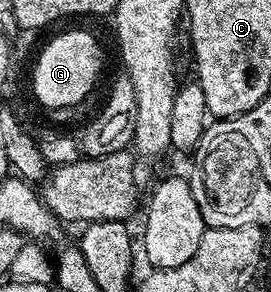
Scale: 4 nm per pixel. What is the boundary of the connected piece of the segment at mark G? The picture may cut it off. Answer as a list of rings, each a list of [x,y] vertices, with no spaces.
[[[72,28],[69,32],[64,32],[61,36],[56,36],[40,52],[40,57],[36,60],[36,69],[32,72],[32,92],[36,95],[36,100],[45,110],[61,108],[62,106],[74,106],[82,102],[88,96],[93,95],[92,87],[96,84],[96,79],[100,76],[100,44],[88,32],[83,32],[80,28]]]

